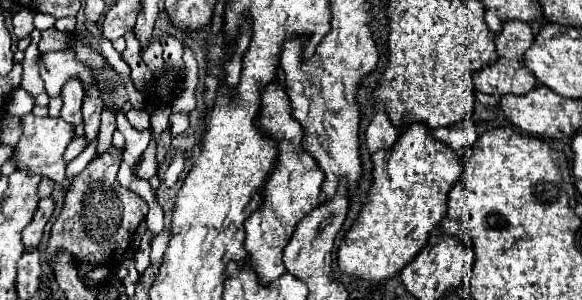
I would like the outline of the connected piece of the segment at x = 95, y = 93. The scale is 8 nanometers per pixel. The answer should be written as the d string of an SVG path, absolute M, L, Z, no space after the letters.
M92 84L90 88L86 88L84 94L84 104L82 104L82 114L84 114L84 130L86 130L86 138L88 142L92 142L94 136L98 136L98 126L100 126L100 112L104 108L104 100L102 100L102 90L98 84Z

